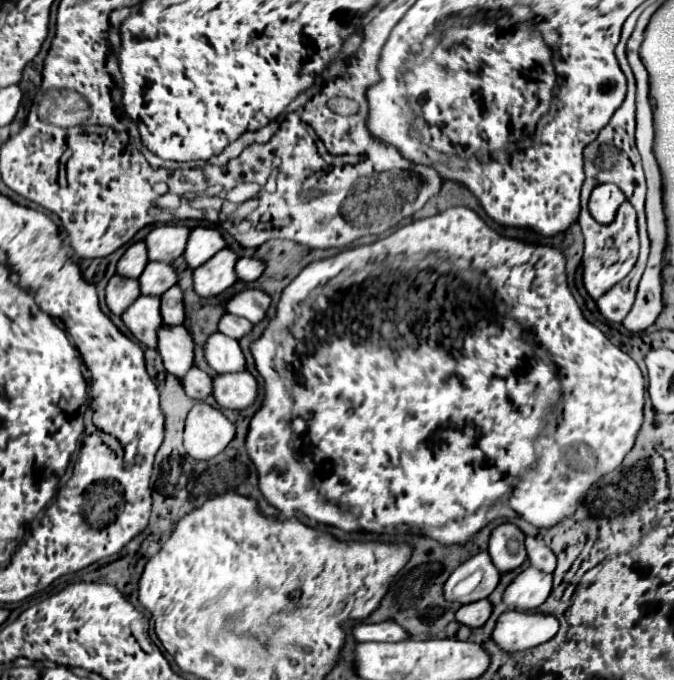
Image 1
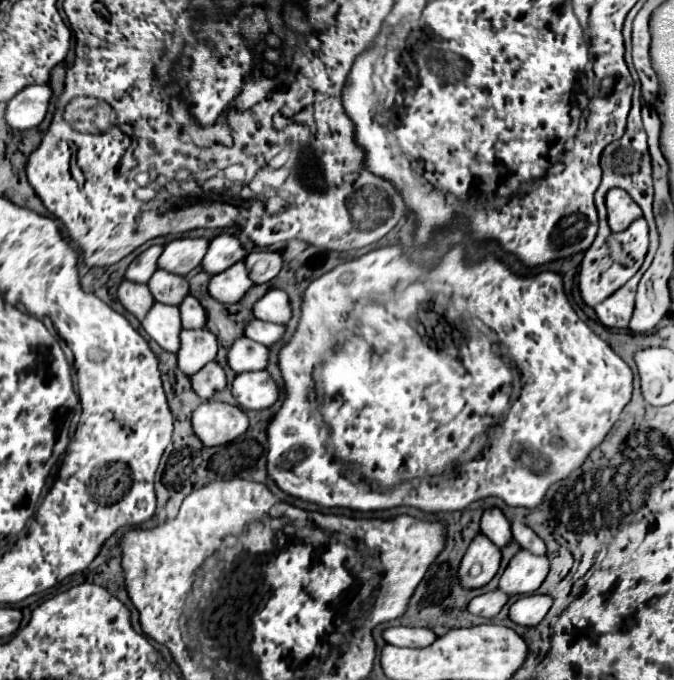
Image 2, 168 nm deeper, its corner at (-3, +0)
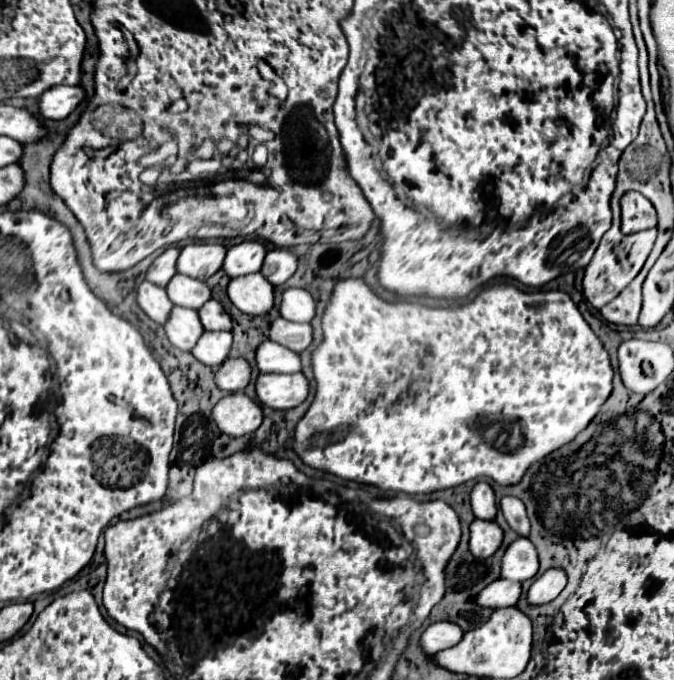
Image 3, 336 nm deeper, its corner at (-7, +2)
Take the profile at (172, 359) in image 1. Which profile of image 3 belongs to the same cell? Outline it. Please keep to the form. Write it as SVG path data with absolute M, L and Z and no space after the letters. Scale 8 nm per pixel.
M205 332L191 354L205 366L219 366L231 348L231 332Z

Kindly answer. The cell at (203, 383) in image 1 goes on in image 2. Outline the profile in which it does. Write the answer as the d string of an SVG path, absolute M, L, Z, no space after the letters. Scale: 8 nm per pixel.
M211 362L211 364L203 366L197 374L191 376L191 380L193 380L195 394L199 398L203 398L203 400L211 400L213 394L217 394L217 392L227 388L225 370L217 362Z

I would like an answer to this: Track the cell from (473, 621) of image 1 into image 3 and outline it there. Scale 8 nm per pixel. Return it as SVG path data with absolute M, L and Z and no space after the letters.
M499 578L499 580L491 582L487 588L483 588L479 592L477 604L479 606L487 606L491 610L509 608L509 606L517 604L519 596L521 596L521 584L519 582L511 582L511 580Z

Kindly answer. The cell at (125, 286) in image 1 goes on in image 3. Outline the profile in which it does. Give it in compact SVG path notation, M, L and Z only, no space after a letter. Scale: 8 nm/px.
M141 282L137 288L137 304L157 324L163 324L173 308L171 300L165 294L165 288L151 282Z

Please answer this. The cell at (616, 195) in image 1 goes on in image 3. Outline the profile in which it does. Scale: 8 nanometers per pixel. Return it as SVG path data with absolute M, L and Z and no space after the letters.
M627 192L621 198L621 230L633 234L657 226L653 204L639 192Z

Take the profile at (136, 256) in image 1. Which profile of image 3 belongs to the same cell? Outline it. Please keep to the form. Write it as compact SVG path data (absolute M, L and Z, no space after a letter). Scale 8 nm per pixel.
M171 246L167 248L163 254L159 254L153 264L149 266L149 270L145 272L145 280L157 284L157 286L165 286L171 276L175 274L175 260L179 256L179 246Z

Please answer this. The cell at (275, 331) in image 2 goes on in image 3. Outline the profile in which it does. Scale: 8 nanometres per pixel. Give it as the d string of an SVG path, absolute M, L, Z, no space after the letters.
M277 318L269 326L269 338L277 344L283 344L283 346L295 350L295 352L301 352L313 340L311 324L297 324L297 322Z

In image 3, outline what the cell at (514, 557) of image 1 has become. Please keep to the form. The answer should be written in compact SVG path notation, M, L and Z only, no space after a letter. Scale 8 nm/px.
M477 482L471 492L471 506L473 514L481 520L495 520L499 508L493 494L493 488L487 482Z

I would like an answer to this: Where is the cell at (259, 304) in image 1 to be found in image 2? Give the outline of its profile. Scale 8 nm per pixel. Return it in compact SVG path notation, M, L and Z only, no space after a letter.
M273 288L255 304L253 314L259 320L267 320L267 322L275 322L275 324L287 324L293 316L289 296L283 290Z

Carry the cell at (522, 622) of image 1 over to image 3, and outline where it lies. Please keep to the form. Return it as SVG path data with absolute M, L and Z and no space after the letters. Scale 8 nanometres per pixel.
M551 568L547 570L543 576L539 576L531 588L529 588L529 594L527 594L527 602L531 606L543 606L543 604L549 604L551 600L555 600L561 590L565 588L567 584L567 576L563 570L559 568Z

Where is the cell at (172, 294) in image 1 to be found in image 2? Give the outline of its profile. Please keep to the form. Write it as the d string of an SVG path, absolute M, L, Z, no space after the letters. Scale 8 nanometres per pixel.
M187 296L187 300L183 300L179 310L181 310L183 328L189 328L189 330L205 328L205 324L207 324L207 312L203 310L203 306L199 304L199 300L195 296Z

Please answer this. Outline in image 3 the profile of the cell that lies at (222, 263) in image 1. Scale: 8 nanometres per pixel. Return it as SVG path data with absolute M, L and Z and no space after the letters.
M261 274L231 278L227 284L227 296L241 312L261 316L273 306L273 284L269 284Z

